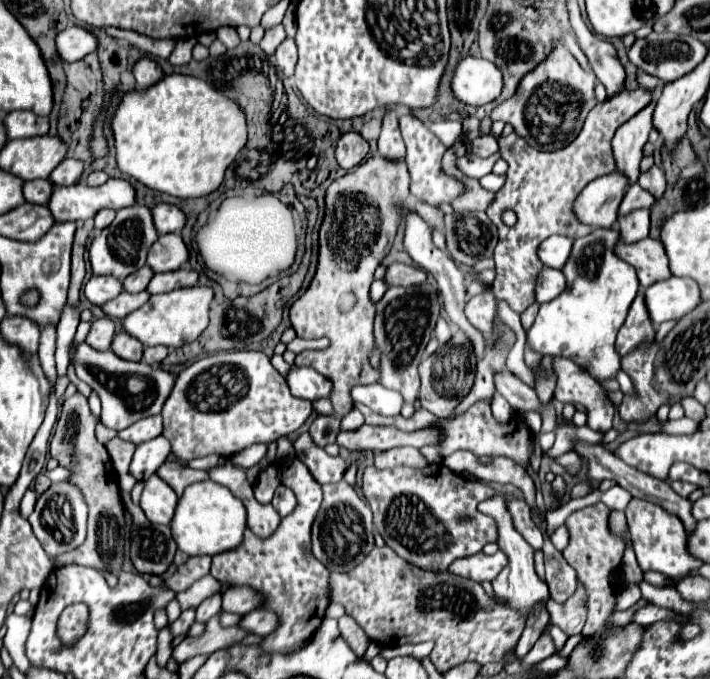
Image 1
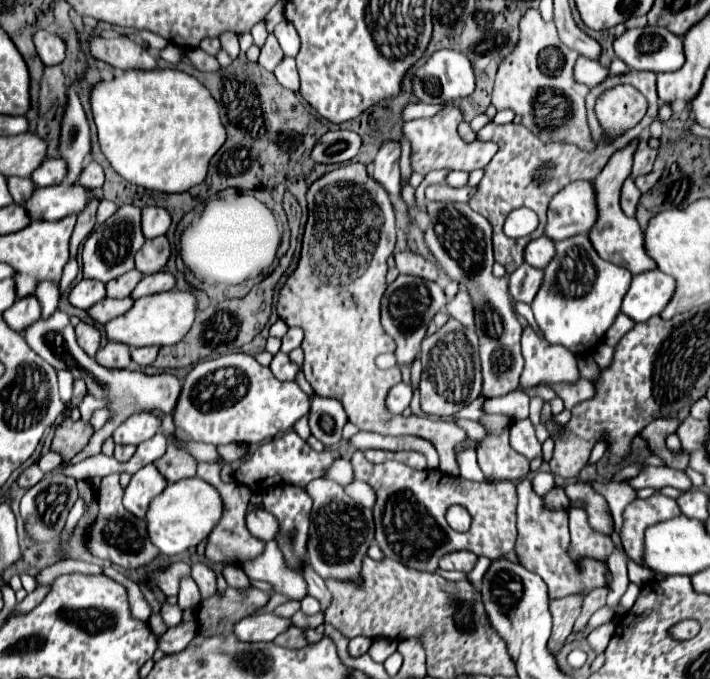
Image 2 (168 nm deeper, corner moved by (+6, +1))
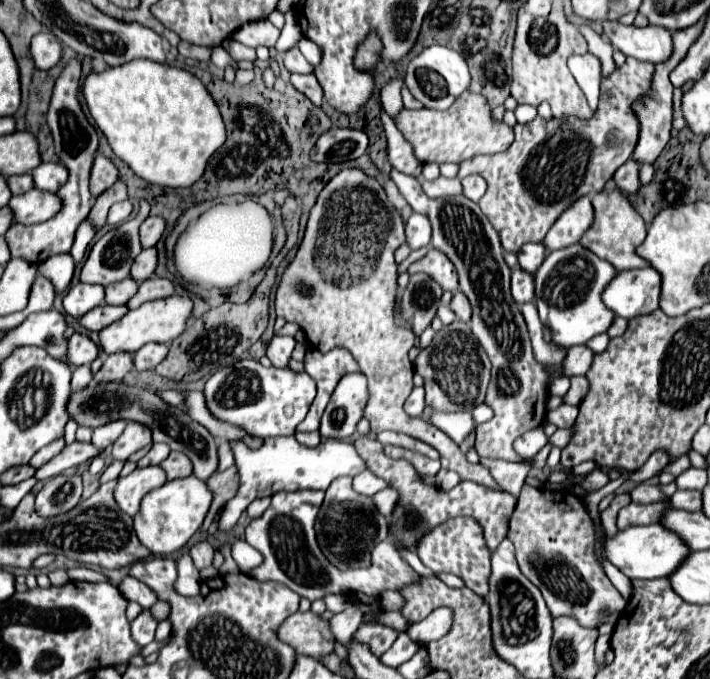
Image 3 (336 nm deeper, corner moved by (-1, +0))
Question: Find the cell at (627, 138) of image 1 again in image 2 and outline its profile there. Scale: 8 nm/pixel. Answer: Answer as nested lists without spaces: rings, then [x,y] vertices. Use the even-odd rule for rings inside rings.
[[[632,140],[624,148],[616,150],[616,154],[612,154],[612,160],[608,160],[608,164],[600,172],[600,176],[594,180],[596,202],[598,202],[598,220],[590,230],[590,240],[596,248],[596,252],[600,254],[600,258],[604,258],[616,266],[622,266],[622,268],[630,270],[632,274],[642,274],[642,272],[654,270],[656,262],[644,250],[644,232],[640,230],[638,222],[634,218],[628,218],[620,208],[620,190],[622,190],[624,178],[628,178],[632,172],[632,154],[636,152],[636,146],[638,146],[638,140]]]

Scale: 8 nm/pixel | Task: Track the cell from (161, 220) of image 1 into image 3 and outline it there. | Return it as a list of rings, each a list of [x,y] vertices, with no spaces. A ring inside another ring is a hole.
[[[147,217],[145,223],[139,227],[139,239],[143,243],[143,249],[155,247],[157,241],[161,239],[163,231],[165,231],[163,217]]]

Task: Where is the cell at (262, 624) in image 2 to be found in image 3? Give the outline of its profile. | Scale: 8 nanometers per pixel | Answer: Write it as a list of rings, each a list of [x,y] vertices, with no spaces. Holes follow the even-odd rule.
[[[307,611],[293,613],[279,627],[279,639],[289,643],[297,653],[321,659],[335,651],[335,635],[331,633],[329,621]]]

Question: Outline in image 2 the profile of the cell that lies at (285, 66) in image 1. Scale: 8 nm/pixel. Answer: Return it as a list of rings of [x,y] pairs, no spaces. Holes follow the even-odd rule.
[[[284,56],[284,62],[280,62],[280,66],[276,66],[274,76],[288,90],[294,90],[296,92],[298,86],[300,86],[296,64],[294,64],[294,58],[290,58],[290,56]]]

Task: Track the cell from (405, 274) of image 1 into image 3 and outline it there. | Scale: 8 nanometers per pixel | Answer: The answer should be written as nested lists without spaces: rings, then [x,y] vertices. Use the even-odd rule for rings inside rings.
[[[429,249],[429,253],[423,259],[415,261],[409,267],[409,273],[419,273],[419,271],[427,273],[431,279],[435,279],[443,287],[443,291],[455,293],[459,289],[459,277],[457,277],[455,265],[441,251]]]

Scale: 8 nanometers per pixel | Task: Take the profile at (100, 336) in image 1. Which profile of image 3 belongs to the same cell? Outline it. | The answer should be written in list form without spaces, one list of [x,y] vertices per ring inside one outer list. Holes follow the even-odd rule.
[[[73,333],[71,339],[69,339],[69,347],[67,347],[67,359],[65,363],[75,369],[79,365],[89,365],[93,363],[97,357],[97,345],[85,337],[85,335],[79,335],[79,333]]]

